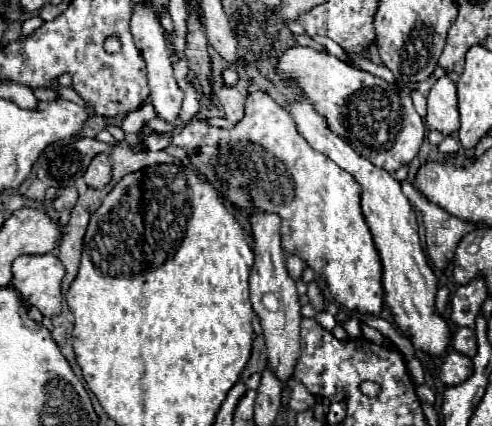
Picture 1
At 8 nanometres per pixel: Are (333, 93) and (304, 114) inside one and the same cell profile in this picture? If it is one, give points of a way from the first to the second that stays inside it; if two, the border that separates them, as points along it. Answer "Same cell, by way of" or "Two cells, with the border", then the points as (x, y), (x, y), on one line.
Two cells, with the border (298, 96), (304, 97), (314, 107), (314, 110), (321, 114), (321, 117), (325, 118), (328, 128), (336, 136), (343, 138), (352, 148)

